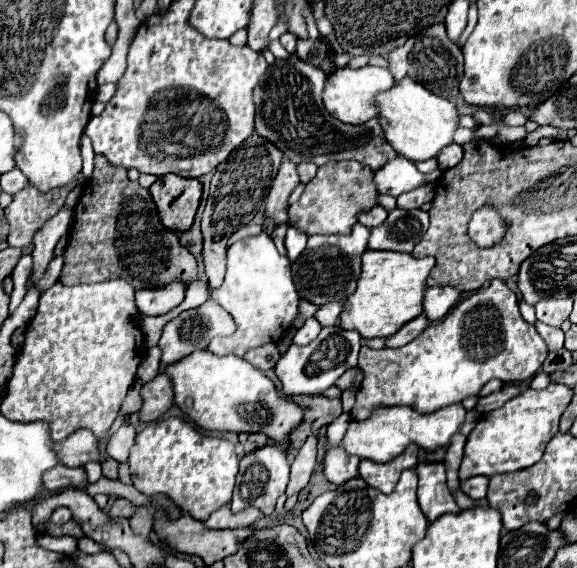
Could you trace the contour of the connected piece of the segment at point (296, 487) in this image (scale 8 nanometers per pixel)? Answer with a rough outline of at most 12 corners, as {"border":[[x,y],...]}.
{"border":[[307,436],[291,464],[287,496],[307,486],[317,464],[317,438]]}

